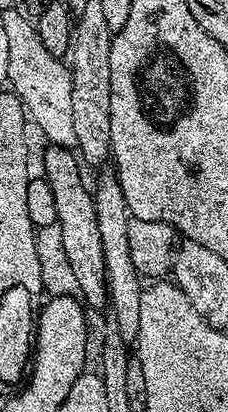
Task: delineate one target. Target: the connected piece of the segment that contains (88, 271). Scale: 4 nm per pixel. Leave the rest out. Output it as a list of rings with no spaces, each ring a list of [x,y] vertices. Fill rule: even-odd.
[[[48,147],[44,153],[42,173],[48,186],[54,191],[54,204],[58,207],[56,220],[62,227],[63,243],[66,255],[70,258],[70,267],[74,271],[76,288],[83,304],[92,310],[100,309],[103,305],[105,308],[109,304],[108,275],[106,255],[102,251],[102,234],[98,231],[96,199],[93,190],[84,186],[80,169],[82,170],[81,158],[71,148]]]

